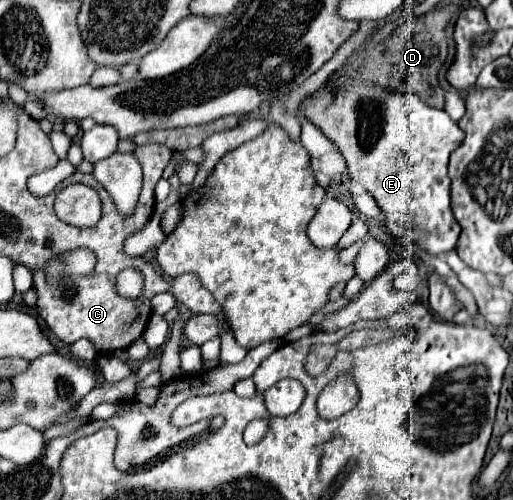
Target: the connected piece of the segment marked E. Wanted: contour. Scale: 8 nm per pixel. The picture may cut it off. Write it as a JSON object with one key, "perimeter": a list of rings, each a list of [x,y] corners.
{"perimeter":[[[344,71],[336,73],[338,77],[328,81],[310,97],[302,99],[298,111],[312,121],[330,141],[340,147],[350,171],[350,188],[353,191],[368,191],[380,205],[386,215],[388,231],[400,241],[408,243],[406,217],[410,217],[420,229],[428,233],[420,233],[418,243],[432,255],[442,255],[452,251],[460,237],[460,223],[456,221],[450,205],[450,177],[448,177],[448,157],[454,149],[460,147],[464,139],[464,131],[456,121],[448,117],[446,111],[434,109],[424,103],[416,93],[390,93],[378,85],[362,85],[364,81],[356,77],[348,77]]]}

